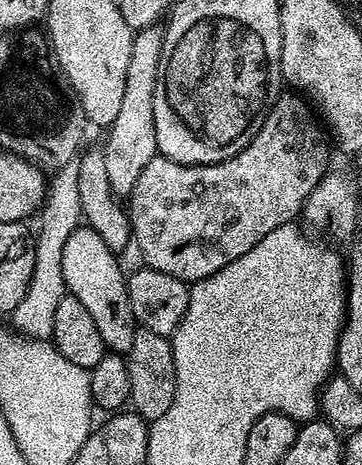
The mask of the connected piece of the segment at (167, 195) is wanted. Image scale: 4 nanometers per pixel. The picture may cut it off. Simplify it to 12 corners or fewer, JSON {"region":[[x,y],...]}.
{"region":[[301,96],[244,151],[156,155],[128,198],[145,268],[208,279],[331,168]]}

